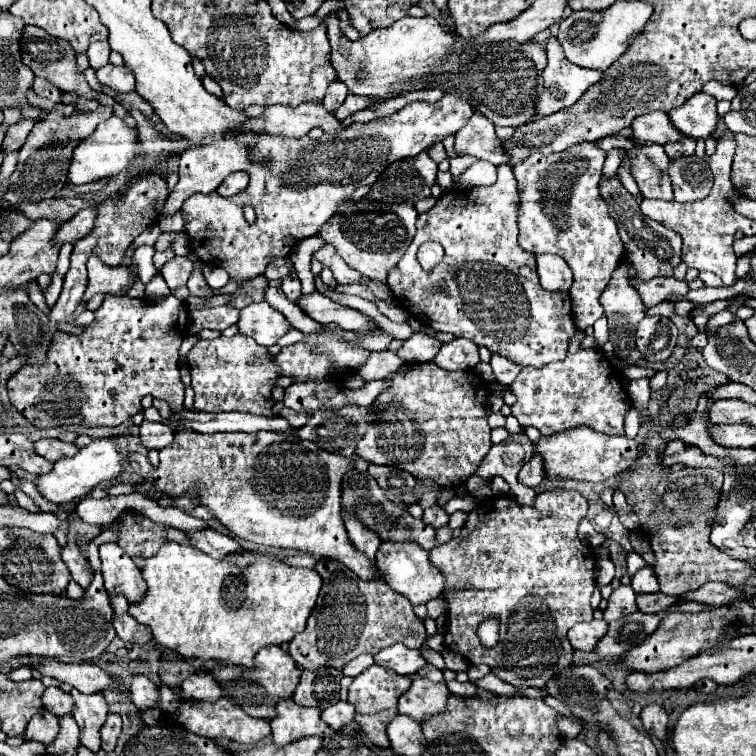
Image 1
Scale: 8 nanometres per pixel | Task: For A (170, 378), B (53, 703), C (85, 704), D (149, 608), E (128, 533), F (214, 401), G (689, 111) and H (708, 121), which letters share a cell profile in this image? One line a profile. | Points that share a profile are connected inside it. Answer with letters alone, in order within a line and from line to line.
A
B
C
D
E
F
G H

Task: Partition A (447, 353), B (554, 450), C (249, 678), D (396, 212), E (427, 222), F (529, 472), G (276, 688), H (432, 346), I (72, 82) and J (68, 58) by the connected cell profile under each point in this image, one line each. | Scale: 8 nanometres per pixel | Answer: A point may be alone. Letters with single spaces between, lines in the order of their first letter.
A
B
C G
D
E
F
H
I J

